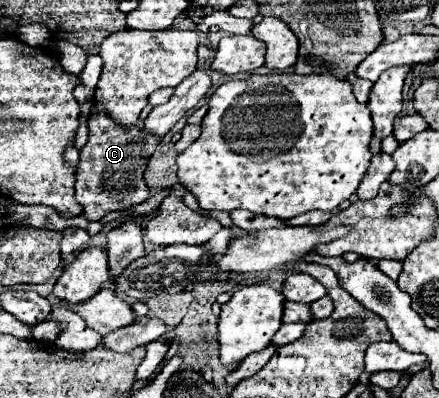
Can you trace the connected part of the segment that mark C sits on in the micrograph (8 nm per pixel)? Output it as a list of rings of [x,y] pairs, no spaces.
[[[92,109],[88,125],[90,139],[80,151],[80,165],[76,169],[76,201],[84,207],[86,219],[98,221],[110,211],[124,211],[148,199],[150,193],[142,175],[148,157],[162,137],[150,135],[142,127],[120,127],[98,109]]]

